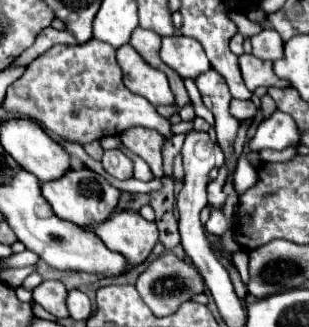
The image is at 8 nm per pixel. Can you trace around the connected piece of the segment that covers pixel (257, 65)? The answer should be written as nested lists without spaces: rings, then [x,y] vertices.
[[[239,55],[239,69],[249,91],[255,91],[257,87],[289,87],[289,83],[273,73],[269,61],[257,59],[255,55]]]

